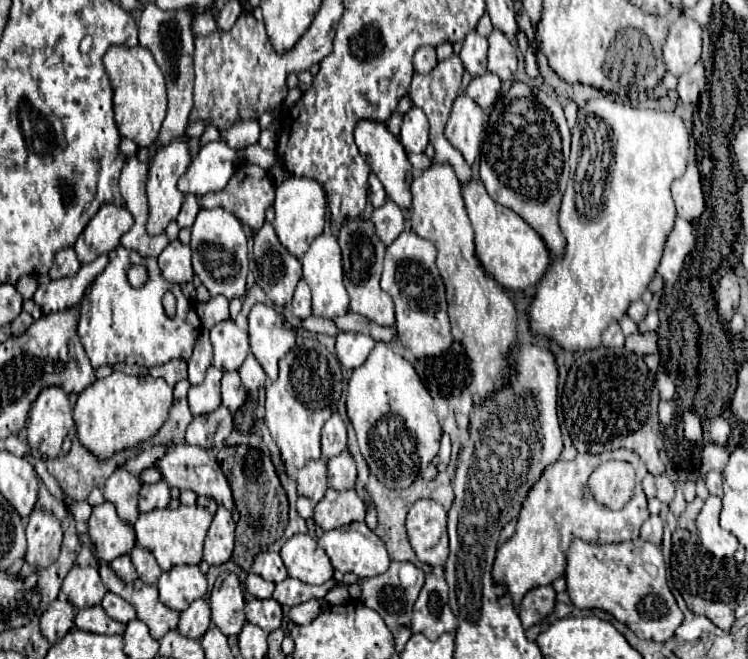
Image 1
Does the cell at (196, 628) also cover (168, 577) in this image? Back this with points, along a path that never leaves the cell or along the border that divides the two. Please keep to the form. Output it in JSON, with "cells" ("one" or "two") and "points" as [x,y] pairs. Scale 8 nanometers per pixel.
{"cells":"two","points":[[180,612],[185,611],[185,609],[187,609],[187,607],[189,607],[189,605],[193,603],[193,601],[196,601],[200,598],[207,598]]}

